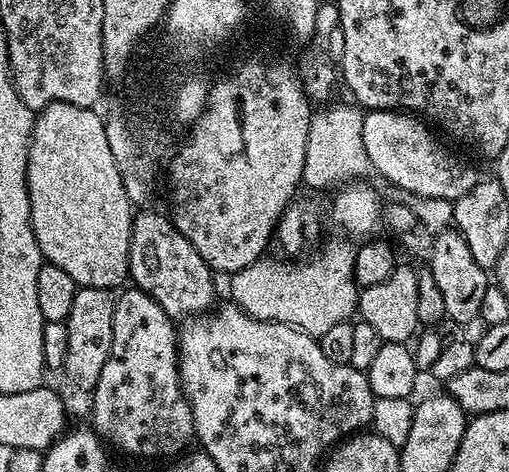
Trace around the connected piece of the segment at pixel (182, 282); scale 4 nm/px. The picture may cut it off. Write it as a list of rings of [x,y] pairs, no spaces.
[[[150,209],[139,210],[142,212],[137,212],[134,215],[134,224],[130,234],[130,269],[128,275],[133,286],[148,293],[148,297],[152,297],[156,301],[156,305],[160,305],[160,309],[164,309],[164,313],[168,313],[175,321],[185,321],[195,315],[209,312],[215,306],[215,272],[210,270],[204,257],[200,257],[200,253],[196,253],[196,249],[192,249],[192,245],[188,245],[188,237],[184,237],[184,233],[177,231],[174,224],[163,212],[161,215],[158,211],[146,210]]]

